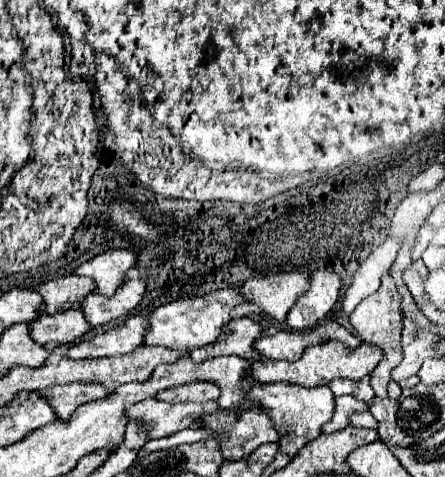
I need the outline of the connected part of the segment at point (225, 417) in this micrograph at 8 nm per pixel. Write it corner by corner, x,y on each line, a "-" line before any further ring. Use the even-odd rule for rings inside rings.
250,408
242,412
214,412
206,418
206,428
222,434
220,448
226,460
242,460
268,442
278,442
280,434
264,408

